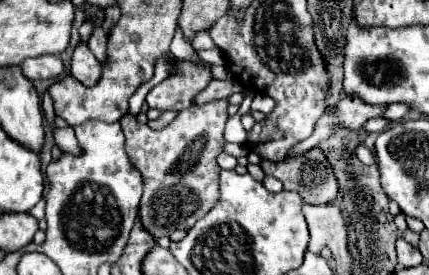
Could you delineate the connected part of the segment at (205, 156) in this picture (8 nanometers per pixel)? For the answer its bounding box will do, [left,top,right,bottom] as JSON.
[120,100,228,240]

